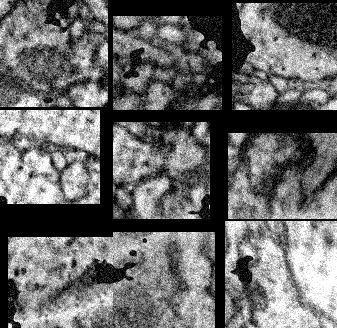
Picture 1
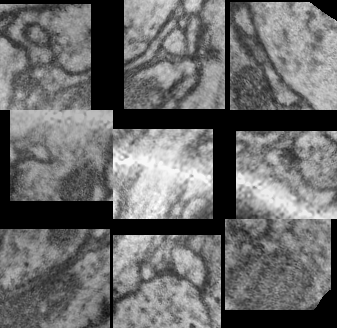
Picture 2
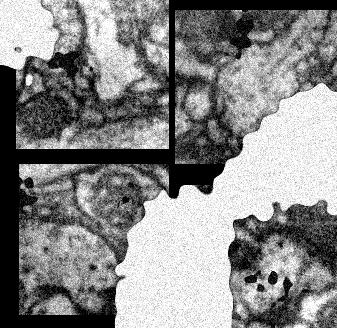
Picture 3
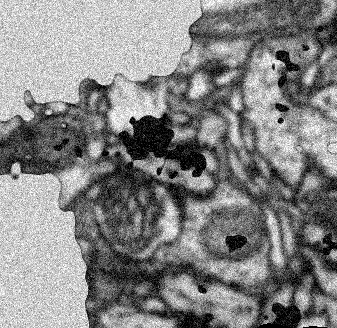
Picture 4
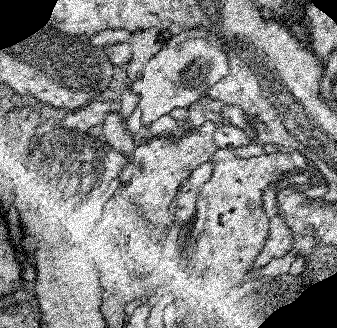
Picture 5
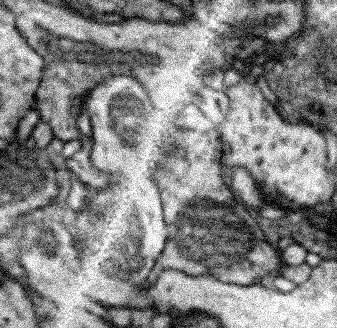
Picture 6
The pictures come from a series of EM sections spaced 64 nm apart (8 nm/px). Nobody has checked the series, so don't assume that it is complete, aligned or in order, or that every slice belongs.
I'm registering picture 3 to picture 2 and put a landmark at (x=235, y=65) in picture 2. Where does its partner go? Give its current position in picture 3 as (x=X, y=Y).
(x=40, y=130)

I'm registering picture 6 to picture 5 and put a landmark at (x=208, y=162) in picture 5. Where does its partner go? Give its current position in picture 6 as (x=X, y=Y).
(x=226, y=137)

